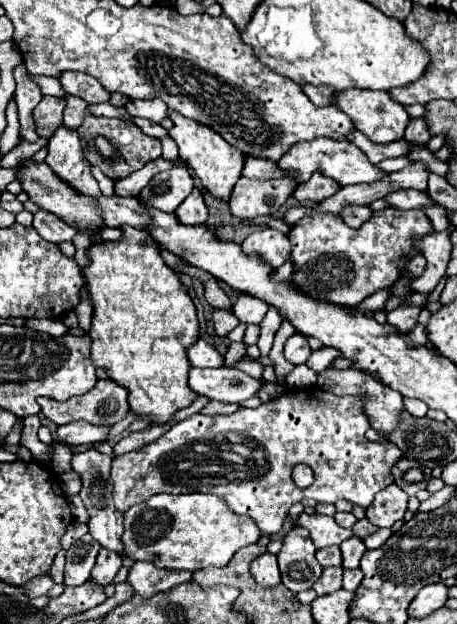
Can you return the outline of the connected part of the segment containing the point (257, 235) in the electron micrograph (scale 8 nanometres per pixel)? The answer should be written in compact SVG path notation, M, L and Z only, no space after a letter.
M277 229L255 231L241 243L241 247L245 255L257 255L273 269L281 267L289 259L289 251L291 251L287 235L283 235Z

